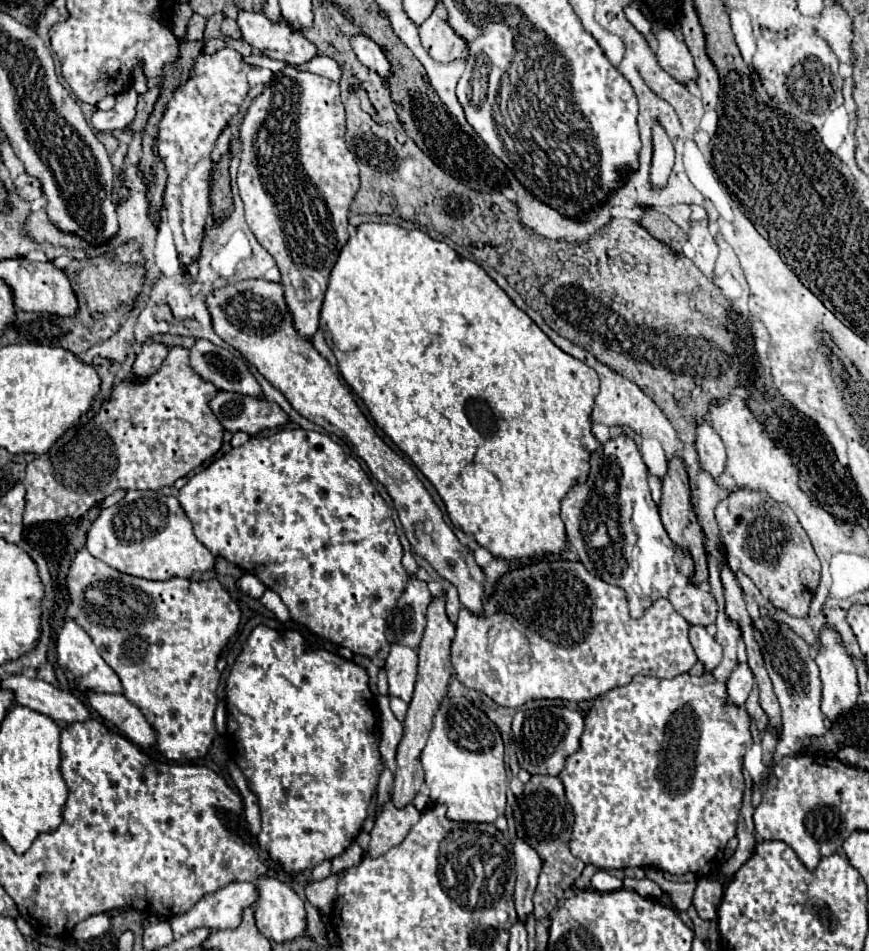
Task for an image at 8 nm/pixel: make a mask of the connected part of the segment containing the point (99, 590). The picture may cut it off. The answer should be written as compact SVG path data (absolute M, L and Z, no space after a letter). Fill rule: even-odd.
M81 549L67 573L69 607L67 615L91 637L103 661L119 675L125 697L137 705L157 731L157 749L171 761L191 761L207 755L215 738L215 710L219 671L215 667L221 649L237 631L241 611L235 599L221 587L217 579L191 581L171 577L165 581L149 581L125 575ZM147 617L147 639L141 633Z

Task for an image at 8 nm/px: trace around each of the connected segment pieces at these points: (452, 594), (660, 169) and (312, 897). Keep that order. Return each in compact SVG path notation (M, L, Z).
M453 585L447 587L445 591L445 609L447 609L447 617L451 623L457 621L457 613L461 609L461 603L459 603L459 595L457 595L457 589Z
M653 127L653 165L651 165L651 183L655 187L663 187L669 179L669 173L675 163L675 151L673 145L665 133L663 127Z
M329 875L327 879L321 881L313 881L305 887L305 897L309 899L309 903L313 903L323 915L331 913L333 901L337 897L337 883L339 883L339 875Z

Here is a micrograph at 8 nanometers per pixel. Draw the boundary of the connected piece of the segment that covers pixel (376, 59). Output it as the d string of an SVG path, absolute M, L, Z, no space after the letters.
M357 35L357 37L353 37L351 47L353 47L355 55L359 57L359 61L361 61L365 67L377 71L377 73L379 73L381 77L385 77L385 79L393 75L391 63L387 61L383 49L381 49L375 41L371 41L367 35Z

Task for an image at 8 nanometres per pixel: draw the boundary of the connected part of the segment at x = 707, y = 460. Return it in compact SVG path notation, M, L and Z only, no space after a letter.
M705 419L695 423L695 447L697 447L699 463L707 473L711 475L723 473L725 447L723 447L721 437Z

